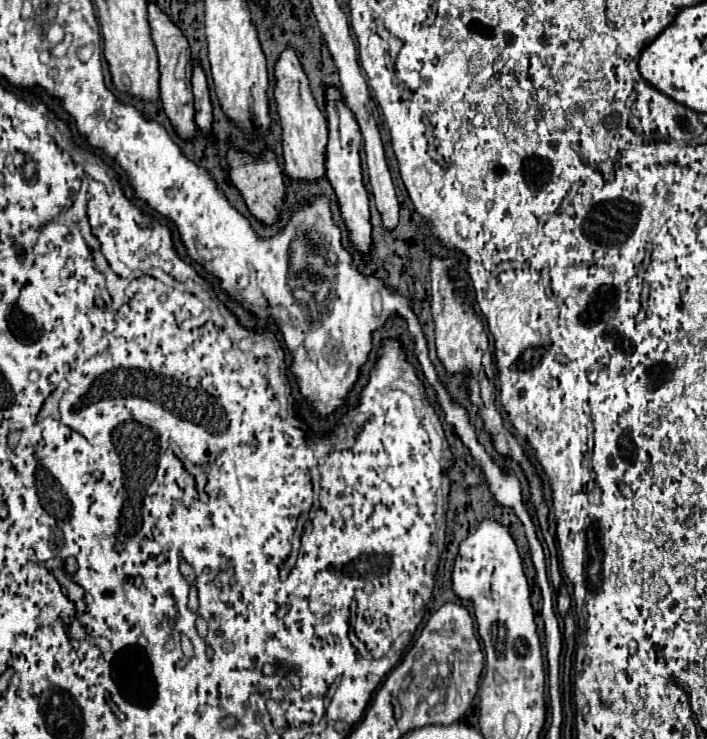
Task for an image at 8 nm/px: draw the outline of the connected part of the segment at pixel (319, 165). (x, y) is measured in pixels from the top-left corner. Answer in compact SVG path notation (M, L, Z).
M286 48L274 66L274 102L282 124L282 148L284 148L284 162L286 162L286 174L292 180L320 180L326 174L324 168L324 152L326 152L326 140L328 140L328 128L326 128L326 116L316 106L316 100L312 98L308 78L302 70L300 58L294 48Z

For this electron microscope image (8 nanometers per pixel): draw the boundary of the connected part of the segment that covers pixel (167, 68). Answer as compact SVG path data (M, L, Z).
M148 4L148 16L150 16L150 28L152 28L152 40L158 50L158 62L160 62L160 100L164 104L164 112L168 114L170 122L174 124L176 132L182 138L192 138L196 134L196 122L194 122L194 98L192 98L192 54L188 40L180 32L180 28L154 4Z

